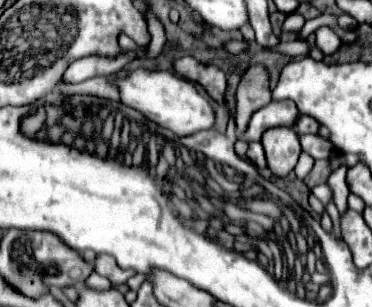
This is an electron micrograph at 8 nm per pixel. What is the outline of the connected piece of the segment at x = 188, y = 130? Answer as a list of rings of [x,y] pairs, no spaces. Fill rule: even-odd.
[[[130,70],[126,78],[114,78],[112,84],[120,90],[120,102],[142,112],[154,124],[174,132],[176,136],[188,136],[214,126],[214,110],[206,98],[202,98],[194,84],[166,70]]]

